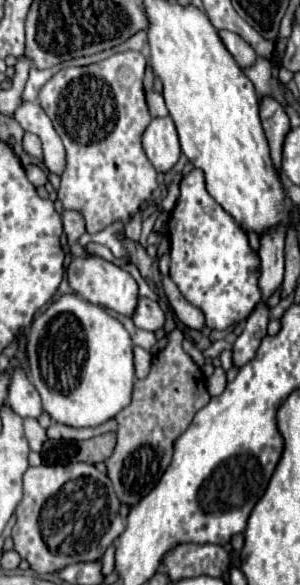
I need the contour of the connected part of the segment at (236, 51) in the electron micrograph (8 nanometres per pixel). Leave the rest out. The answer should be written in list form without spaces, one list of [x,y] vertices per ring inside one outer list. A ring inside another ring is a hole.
[[[221,30],[221,40],[223,40],[223,44],[227,46],[227,50],[233,54],[233,58],[237,60],[237,64],[241,68],[249,68],[251,64],[255,64],[255,58],[257,58],[255,50],[239,34]]]

